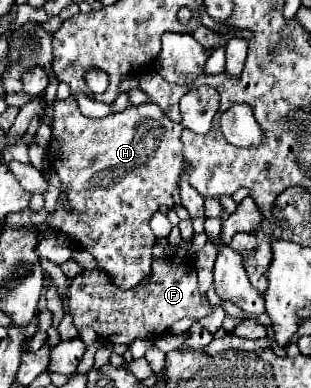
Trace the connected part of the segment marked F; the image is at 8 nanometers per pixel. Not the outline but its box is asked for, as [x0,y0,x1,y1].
[61,258,213,344]

